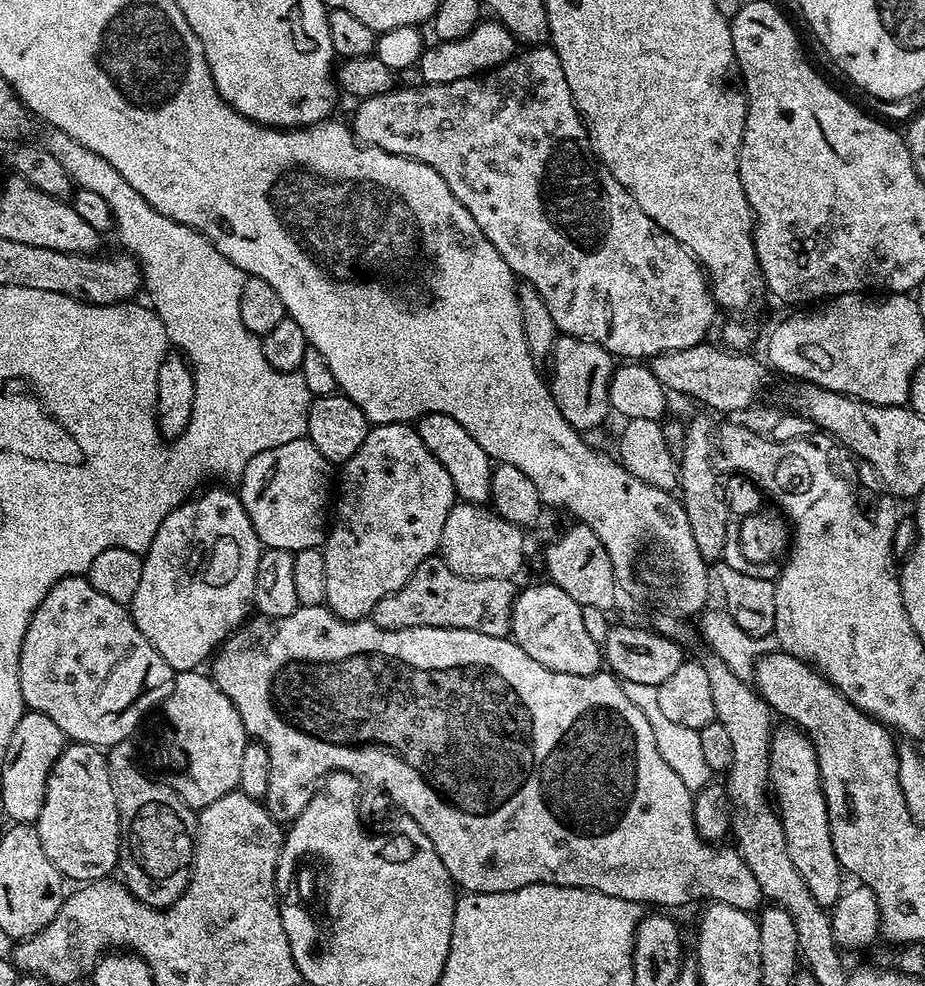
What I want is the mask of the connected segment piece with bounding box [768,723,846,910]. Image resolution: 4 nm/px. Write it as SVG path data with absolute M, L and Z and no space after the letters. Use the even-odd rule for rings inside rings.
M785 723L783 727L770 740L770 792L786 834L786 850L790 850L790 862L794 862L794 870L802 874L802 882L806 882L810 894L814 894L814 902L821 904L825 910L831 910L846 891L846 876L840 867L838 850L830 838L828 803L820 785L816 750L797 725Z

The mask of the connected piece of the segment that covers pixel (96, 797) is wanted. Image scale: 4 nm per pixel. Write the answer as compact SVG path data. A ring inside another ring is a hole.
M69 743L48 775L42 814L35 825L46 858L69 881L103 880L120 862L120 811L114 798L107 755L95 744Z

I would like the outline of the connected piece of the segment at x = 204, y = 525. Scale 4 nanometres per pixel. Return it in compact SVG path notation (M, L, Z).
M224 486L209 488L212 488L209 492L201 491L195 498L185 500L158 526L154 542L150 542L147 552L143 553L142 579L130 605L132 621L138 630L142 630L150 646L154 646L176 672L199 669L200 663L207 661L249 619L248 611L251 613L254 608L254 578L261 549L252 519L235 491L227 492Z

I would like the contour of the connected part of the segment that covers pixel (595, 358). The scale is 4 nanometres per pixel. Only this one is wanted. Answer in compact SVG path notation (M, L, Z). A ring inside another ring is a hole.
M560 334L557 335L556 345L552 347L551 364L550 391L562 418L566 418L572 428L596 428L610 416L608 387L614 367L611 352L607 352L601 344L595 344L592 340L580 340L577 336Z

